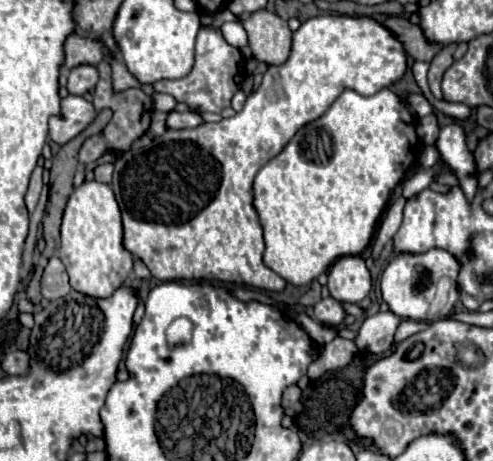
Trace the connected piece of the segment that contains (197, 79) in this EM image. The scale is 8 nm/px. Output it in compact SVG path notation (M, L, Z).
M200 28L198 36L196 36L196 64L194 64L192 72L184 78L178 78L178 80L160 80L160 82L156 82L154 88L156 88L156 92L164 92L164 94L174 96L176 102L186 104L192 110L220 114L224 108L230 106L232 96L240 90L240 84L244 80L240 60L244 60L244 56L240 54L238 48L230 46L222 38L220 30Z

